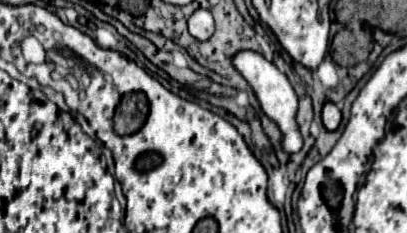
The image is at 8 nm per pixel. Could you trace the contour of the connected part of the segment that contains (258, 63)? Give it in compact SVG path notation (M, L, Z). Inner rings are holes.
M239 52L239 56L235 56L235 68L239 70L239 74L251 84L259 104L261 104L261 110L279 126L281 130L281 146L285 152L293 154L293 152L299 152L303 142L301 142L301 132L299 132L299 126L297 126L297 94L291 86L291 82L287 80L287 76L283 72L277 70L275 64L267 62L261 54L257 52Z

